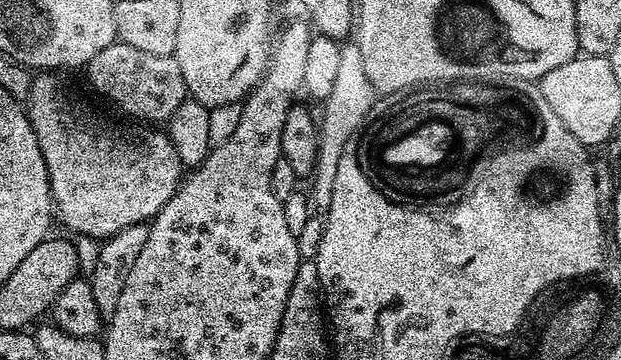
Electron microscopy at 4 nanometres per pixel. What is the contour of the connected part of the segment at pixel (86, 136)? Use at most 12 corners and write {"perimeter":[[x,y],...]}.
{"perimeter":[[53,76],[27,115],[56,219],[104,242],[183,183],[153,126],[100,128]]}

